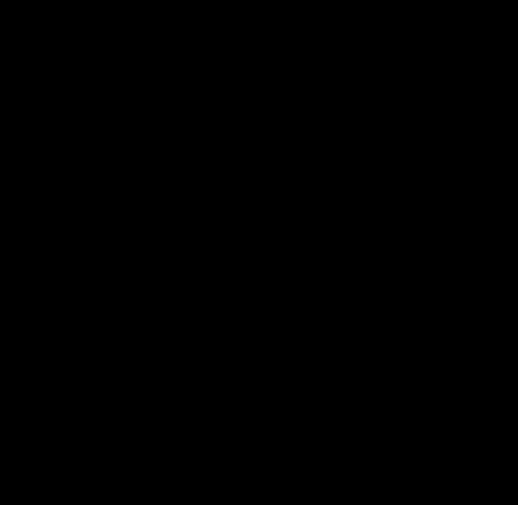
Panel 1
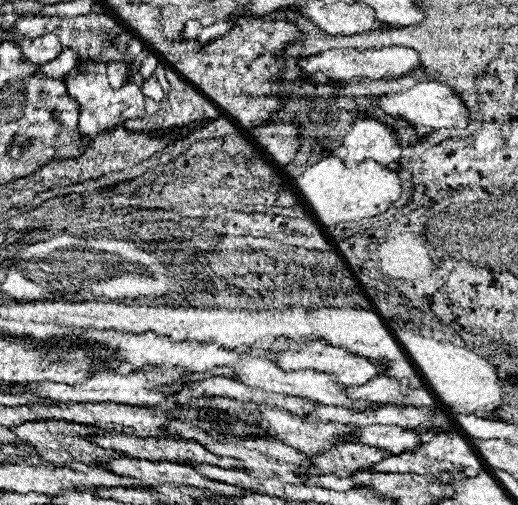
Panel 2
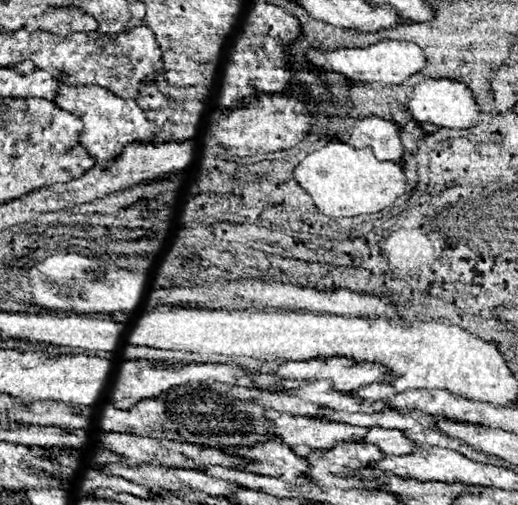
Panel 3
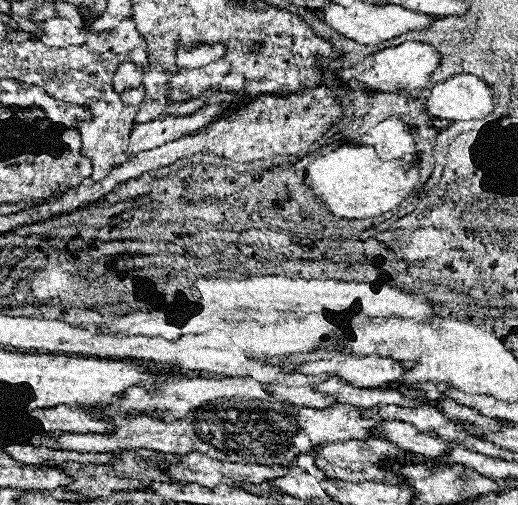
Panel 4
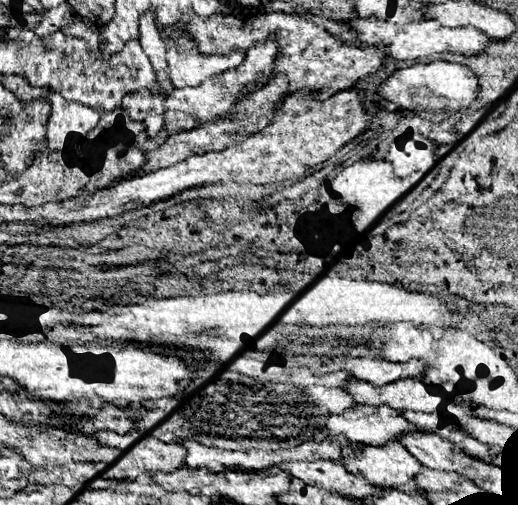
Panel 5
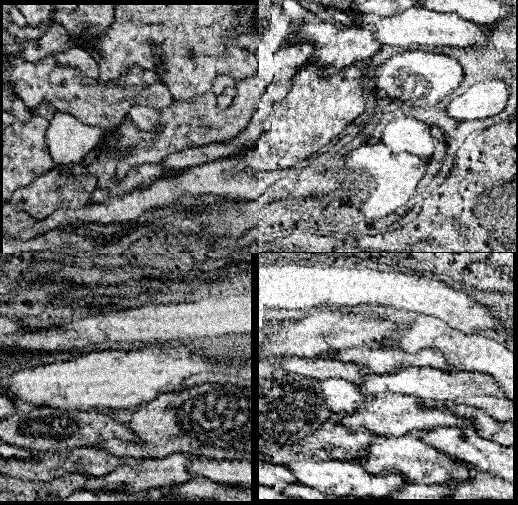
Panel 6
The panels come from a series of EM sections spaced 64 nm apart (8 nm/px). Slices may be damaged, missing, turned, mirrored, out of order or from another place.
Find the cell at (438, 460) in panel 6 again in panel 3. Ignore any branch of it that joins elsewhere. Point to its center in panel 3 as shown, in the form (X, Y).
(328, 468)

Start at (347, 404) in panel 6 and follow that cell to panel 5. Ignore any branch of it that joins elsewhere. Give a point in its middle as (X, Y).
(333, 401)

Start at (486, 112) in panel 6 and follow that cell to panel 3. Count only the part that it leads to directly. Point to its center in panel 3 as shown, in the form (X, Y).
(444, 102)

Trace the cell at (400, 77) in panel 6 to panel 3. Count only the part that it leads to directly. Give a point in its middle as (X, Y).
(390, 61)

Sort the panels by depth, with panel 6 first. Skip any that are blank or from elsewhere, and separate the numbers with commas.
6, 5, 4, 3, 2

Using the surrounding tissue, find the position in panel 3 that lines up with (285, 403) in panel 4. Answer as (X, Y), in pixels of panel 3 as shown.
(281, 408)

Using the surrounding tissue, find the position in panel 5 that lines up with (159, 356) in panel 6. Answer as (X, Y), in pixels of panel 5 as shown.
(177, 355)

